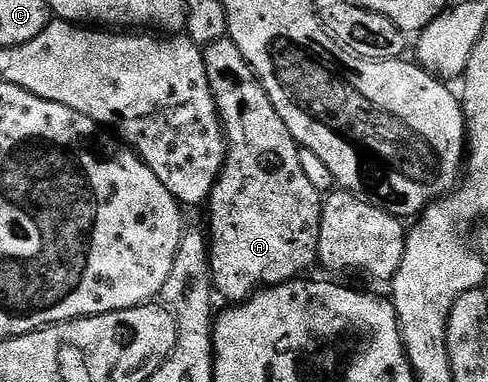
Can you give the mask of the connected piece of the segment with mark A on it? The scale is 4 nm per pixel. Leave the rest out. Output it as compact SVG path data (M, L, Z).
M230 38L219 39L213 43L207 44L203 48L204 64L206 65L206 77L210 81L210 89L212 96L216 102L216 108L220 114L220 124L224 127L224 138L228 140L228 155L224 158L224 168L220 171L220 175L216 178L216 184L212 190L212 194L208 196L206 210L208 210L208 227L212 230L212 239L210 235L210 250L207 252L207 262L212 265L212 286L215 294L220 295L224 299L229 299L229 304L235 305L249 299L251 295L266 287L276 287L279 283L290 283L294 279L301 278L312 266L317 266L318 256L320 254L320 214L324 208L322 202L322 193L318 189L314 189L314 185L310 185L310 180L306 177L306 172L302 169L302 161L300 160L300 144L296 142L296 138L290 133L290 129L286 129L286 121L282 121L282 117L278 117L278 109L274 109L274 105L270 101L270 97L266 93L266 89L260 83L260 79L254 73L254 69L246 61L246 57L242 57L242 49L238 49L238 45L234 45L234 41Z

